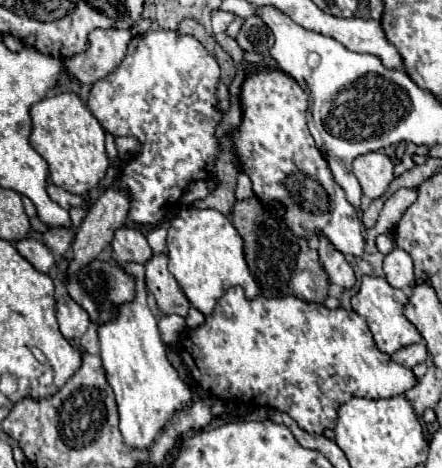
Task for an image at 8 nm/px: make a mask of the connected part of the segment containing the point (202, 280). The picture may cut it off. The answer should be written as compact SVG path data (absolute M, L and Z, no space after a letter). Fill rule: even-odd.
M183 209L169 225L167 231L167 259L169 271L177 279L181 291L193 307L209 315L229 287L243 287L247 299L257 297L259 287L249 273L243 239L233 223L215 209Z

